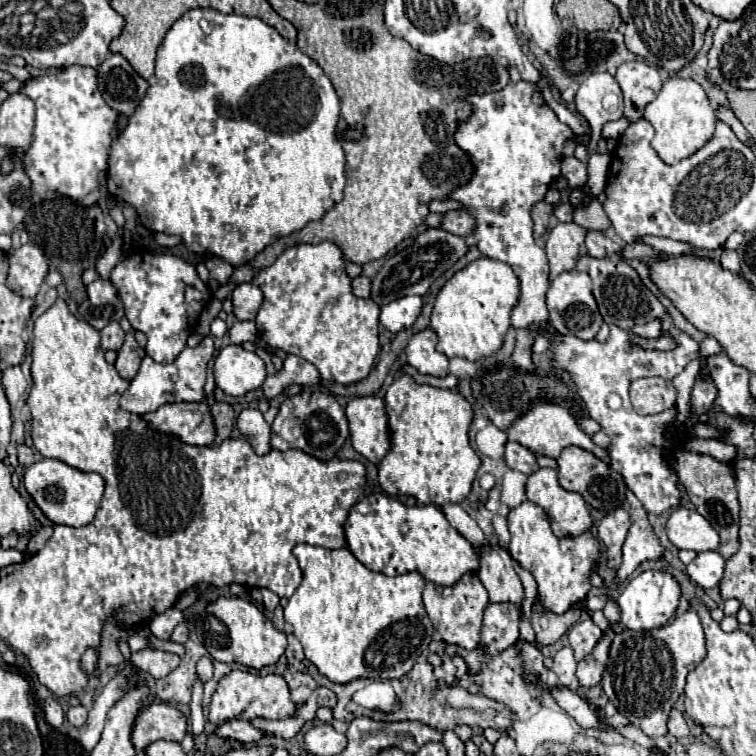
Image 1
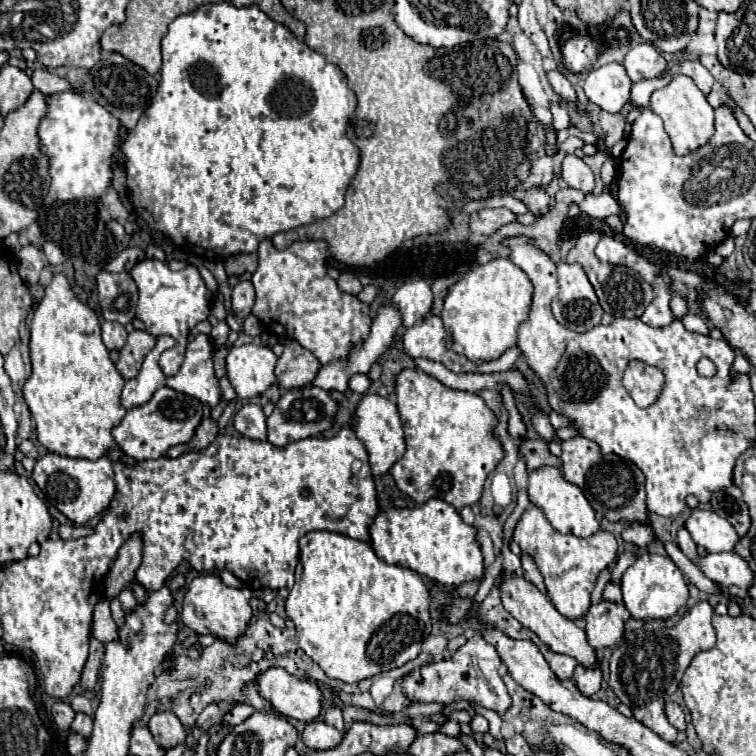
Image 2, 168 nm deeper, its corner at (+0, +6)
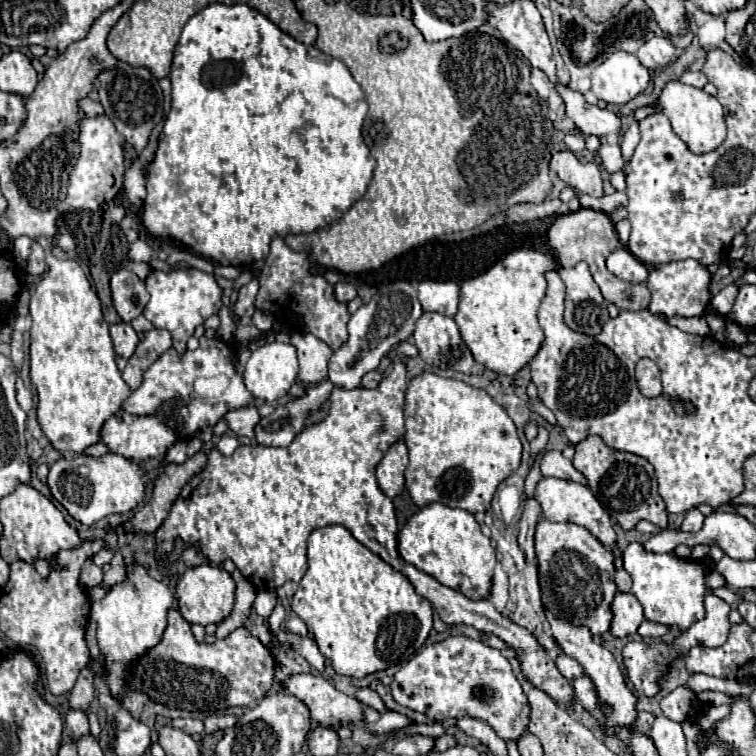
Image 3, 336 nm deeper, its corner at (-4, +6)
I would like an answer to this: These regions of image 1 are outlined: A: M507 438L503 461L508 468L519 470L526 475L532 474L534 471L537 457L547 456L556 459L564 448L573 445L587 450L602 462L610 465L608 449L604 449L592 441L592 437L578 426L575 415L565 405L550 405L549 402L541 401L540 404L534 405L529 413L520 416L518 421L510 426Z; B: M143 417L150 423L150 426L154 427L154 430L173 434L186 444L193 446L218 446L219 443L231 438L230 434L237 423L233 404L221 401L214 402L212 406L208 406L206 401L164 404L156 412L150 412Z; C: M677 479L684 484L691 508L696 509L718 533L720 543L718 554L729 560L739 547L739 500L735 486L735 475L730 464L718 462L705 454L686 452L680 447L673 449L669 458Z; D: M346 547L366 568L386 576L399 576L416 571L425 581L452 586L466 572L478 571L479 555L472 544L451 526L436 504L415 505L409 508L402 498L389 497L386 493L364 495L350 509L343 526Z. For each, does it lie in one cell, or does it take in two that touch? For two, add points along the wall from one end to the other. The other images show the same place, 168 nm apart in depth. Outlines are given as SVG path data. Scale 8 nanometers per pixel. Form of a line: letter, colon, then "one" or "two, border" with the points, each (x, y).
A: two, border (508, 441), (516, 441), (529, 449), (536, 457)
B: two, border (210, 406), (209, 409), (216, 433), (211, 445)
C: one
D: one

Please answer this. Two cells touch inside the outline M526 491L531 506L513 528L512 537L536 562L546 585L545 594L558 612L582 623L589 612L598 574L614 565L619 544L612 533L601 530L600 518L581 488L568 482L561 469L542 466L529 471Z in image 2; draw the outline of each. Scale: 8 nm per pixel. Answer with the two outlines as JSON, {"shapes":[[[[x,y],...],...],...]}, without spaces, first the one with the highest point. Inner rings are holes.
{"shapes":[[[[542,466],[529,471],[526,489],[531,505],[537,506],[553,528],[561,534],[574,534],[574,536],[587,538],[601,530],[601,521],[594,508],[590,506],[581,488],[564,478],[563,472],[554,466]]],[[[531,505],[513,528],[512,537],[518,542],[522,552],[529,553],[536,562],[546,585],[545,594],[558,612],[572,621],[582,623],[589,612],[590,598],[598,574],[604,568],[612,567],[617,558],[619,544],[615,536],[603,529],[587,538],[561,534],[553,528],[537,506]]]]}

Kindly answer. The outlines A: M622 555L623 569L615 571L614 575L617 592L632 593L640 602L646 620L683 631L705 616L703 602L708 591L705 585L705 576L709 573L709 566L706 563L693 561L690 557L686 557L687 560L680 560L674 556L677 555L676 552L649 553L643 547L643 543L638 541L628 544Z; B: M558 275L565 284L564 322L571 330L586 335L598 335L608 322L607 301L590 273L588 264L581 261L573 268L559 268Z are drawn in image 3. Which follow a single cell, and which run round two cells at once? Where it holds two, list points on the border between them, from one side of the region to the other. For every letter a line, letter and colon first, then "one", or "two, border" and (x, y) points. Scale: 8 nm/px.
A: two, border (622, 569), (630, 577), (631, 592)
B: one

